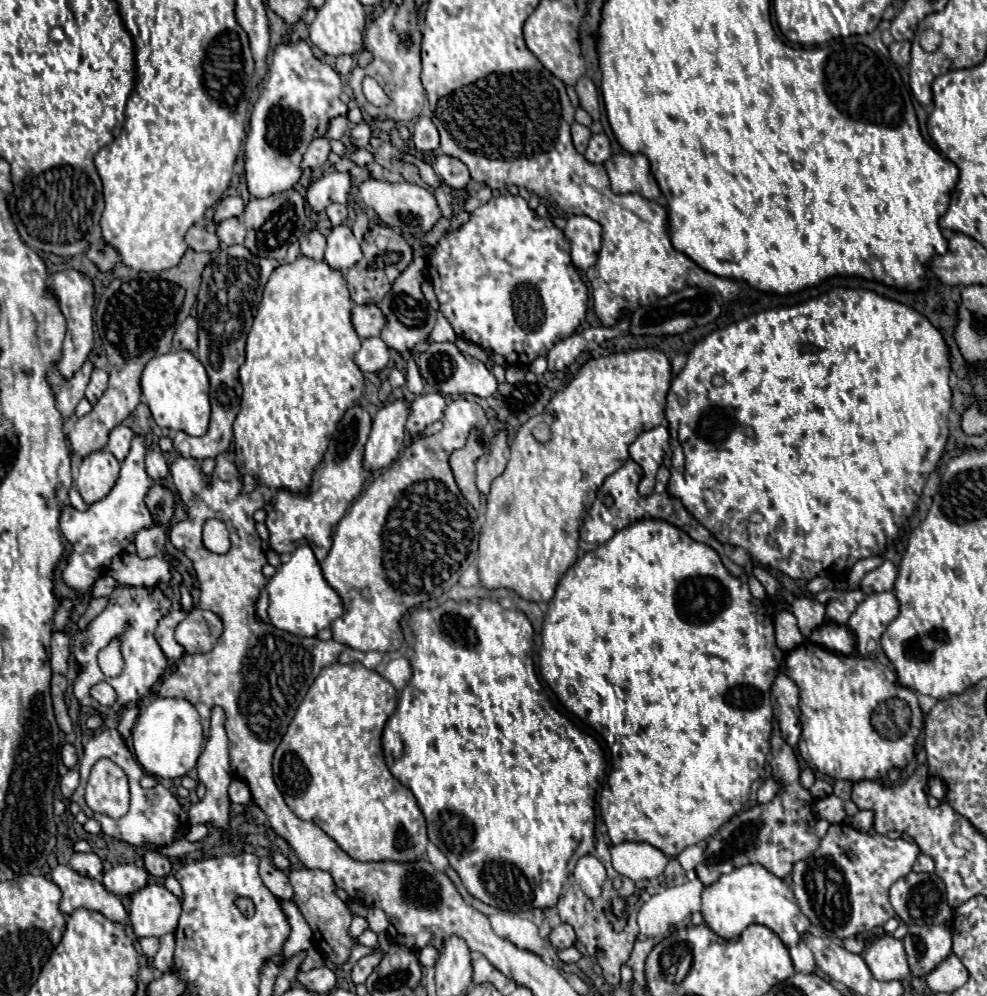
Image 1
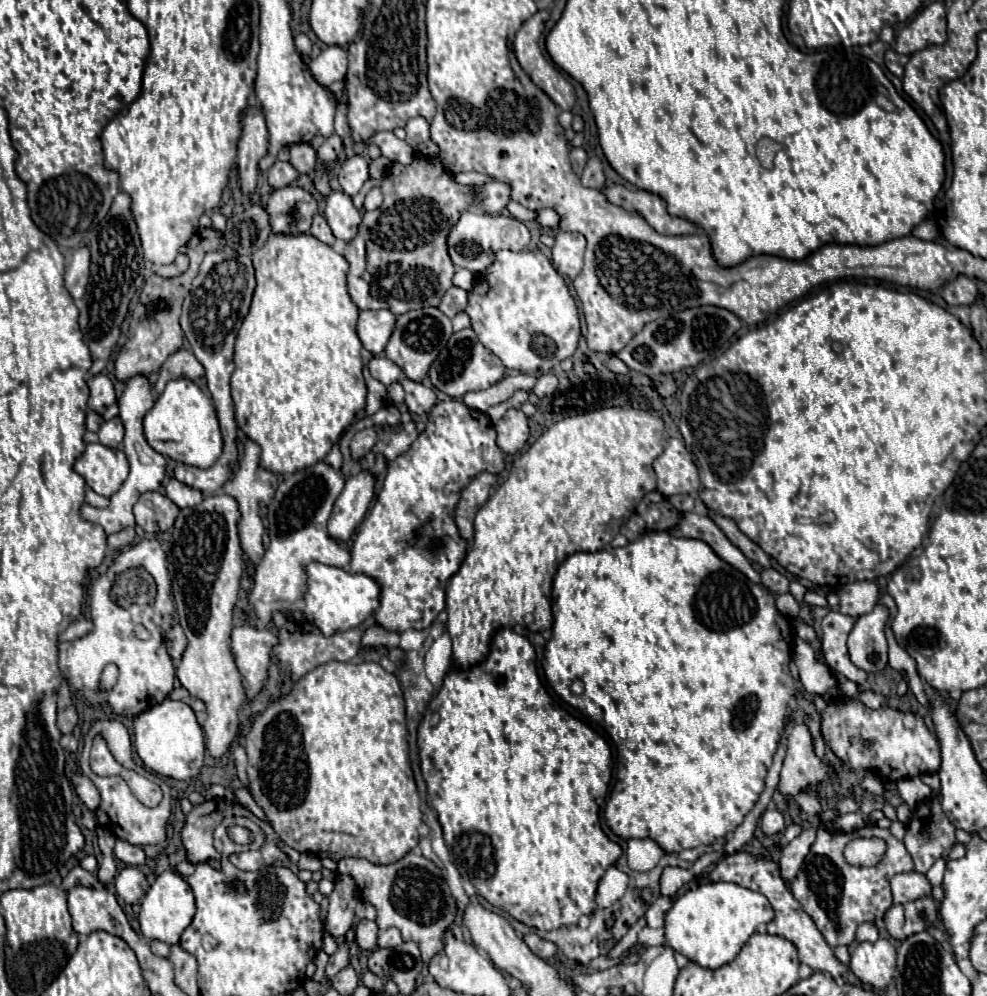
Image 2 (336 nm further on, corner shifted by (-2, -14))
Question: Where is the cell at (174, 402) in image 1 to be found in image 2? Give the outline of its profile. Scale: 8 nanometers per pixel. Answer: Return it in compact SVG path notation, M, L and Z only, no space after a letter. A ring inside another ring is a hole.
M174 379L166 385L154 407L144 417L144 435L158 453L194 467L210 467L222 453L222 435L212 399L190 379Z

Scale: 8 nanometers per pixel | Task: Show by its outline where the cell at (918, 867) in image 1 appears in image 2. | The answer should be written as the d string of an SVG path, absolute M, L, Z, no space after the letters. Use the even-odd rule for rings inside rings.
M910 871L910 873L902 873L896 875L892 881L892 895L894 895L894 903L910 903L914 899L926 897L932 893L932 885L928 881L926 875Z

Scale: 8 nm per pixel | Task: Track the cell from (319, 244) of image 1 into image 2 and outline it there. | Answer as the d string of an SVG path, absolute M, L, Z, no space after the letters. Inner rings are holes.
M314 215L310 235L316 237L318 241L330 245L330 247L334 247L334 243L336 243L336 239L334 239L334 235L332 235L332 231L330 231L330 227L328 227L328 223L326 223L326 219L322 215Z

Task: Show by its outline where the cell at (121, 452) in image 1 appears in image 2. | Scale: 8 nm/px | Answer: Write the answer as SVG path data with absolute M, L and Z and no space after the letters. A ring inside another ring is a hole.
M114 417L106 423L100 425L100 443L104 447L110 447L110 449L118 449L122 445L122 439L124 439L124 425L120 421L120 417Z

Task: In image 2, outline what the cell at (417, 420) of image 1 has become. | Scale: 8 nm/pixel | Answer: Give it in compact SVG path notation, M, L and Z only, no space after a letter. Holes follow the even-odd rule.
M402 379L400 383L406 391L406 405L412 415L424 417L436 405L436 393L432 389L424 387L422 383L410 381L410 379Z

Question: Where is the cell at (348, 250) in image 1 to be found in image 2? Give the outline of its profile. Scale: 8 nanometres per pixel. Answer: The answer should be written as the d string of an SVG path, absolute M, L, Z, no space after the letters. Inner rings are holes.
M332 191L326 197L326 221L336 239L350 243L358 233L362 215L356 211L352 199L346 193Z

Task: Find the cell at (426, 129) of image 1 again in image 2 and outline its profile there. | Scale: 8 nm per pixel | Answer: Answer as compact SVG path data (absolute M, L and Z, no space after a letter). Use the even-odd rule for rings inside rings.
M422 117L410 119L404 129L406 129L406 143L412 145L412 147L416 147L418 143L424 143L424 141L430 139L430 125Z

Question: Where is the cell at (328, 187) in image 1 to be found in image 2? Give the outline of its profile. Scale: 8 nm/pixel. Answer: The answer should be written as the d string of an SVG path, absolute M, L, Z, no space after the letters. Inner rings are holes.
M354 155L354 157L346 159L340 173L338 173L338 181L340 181L344 193L354 197L362 189L362 185L368 181L368 163L366 163L366 159L360 157L360 155Z

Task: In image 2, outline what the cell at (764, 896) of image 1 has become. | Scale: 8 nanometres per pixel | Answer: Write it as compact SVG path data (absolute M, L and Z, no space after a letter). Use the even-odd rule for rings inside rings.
M706 883L678 897L666 913L666 943L694 963L718 969L734 961L748 937L764 929L772 919L774 909L762 893L754 893L736 883Z

